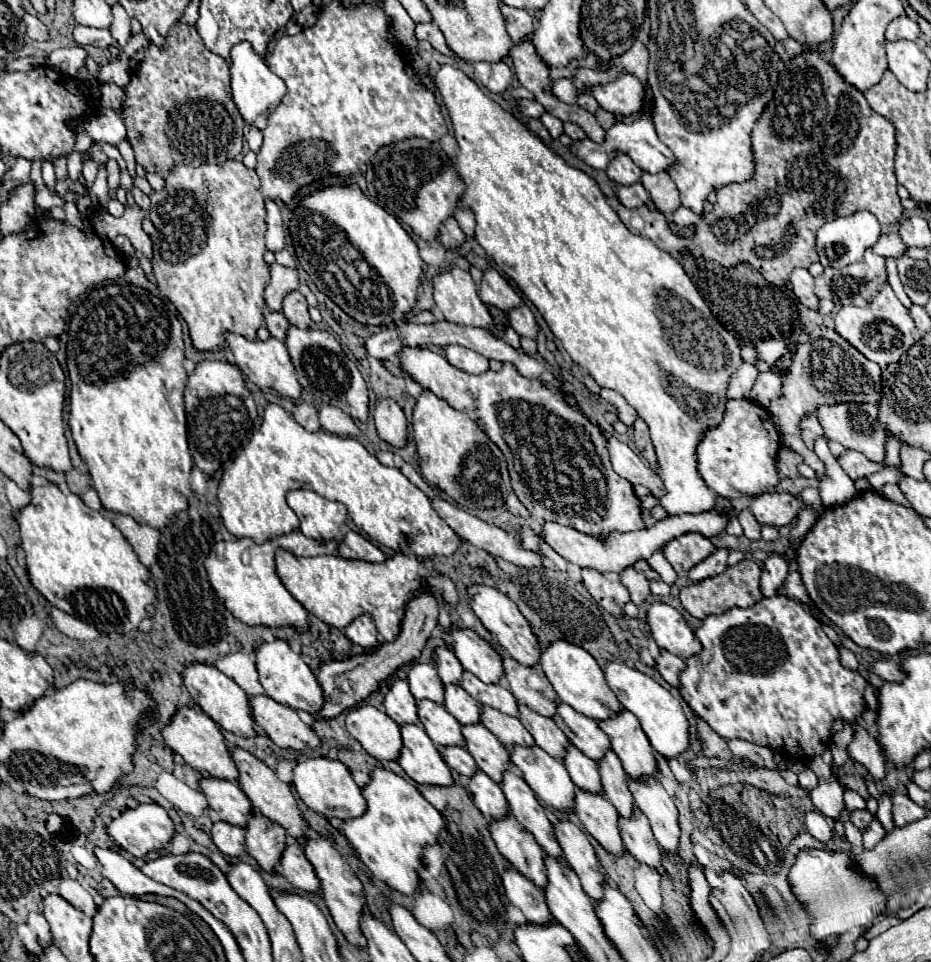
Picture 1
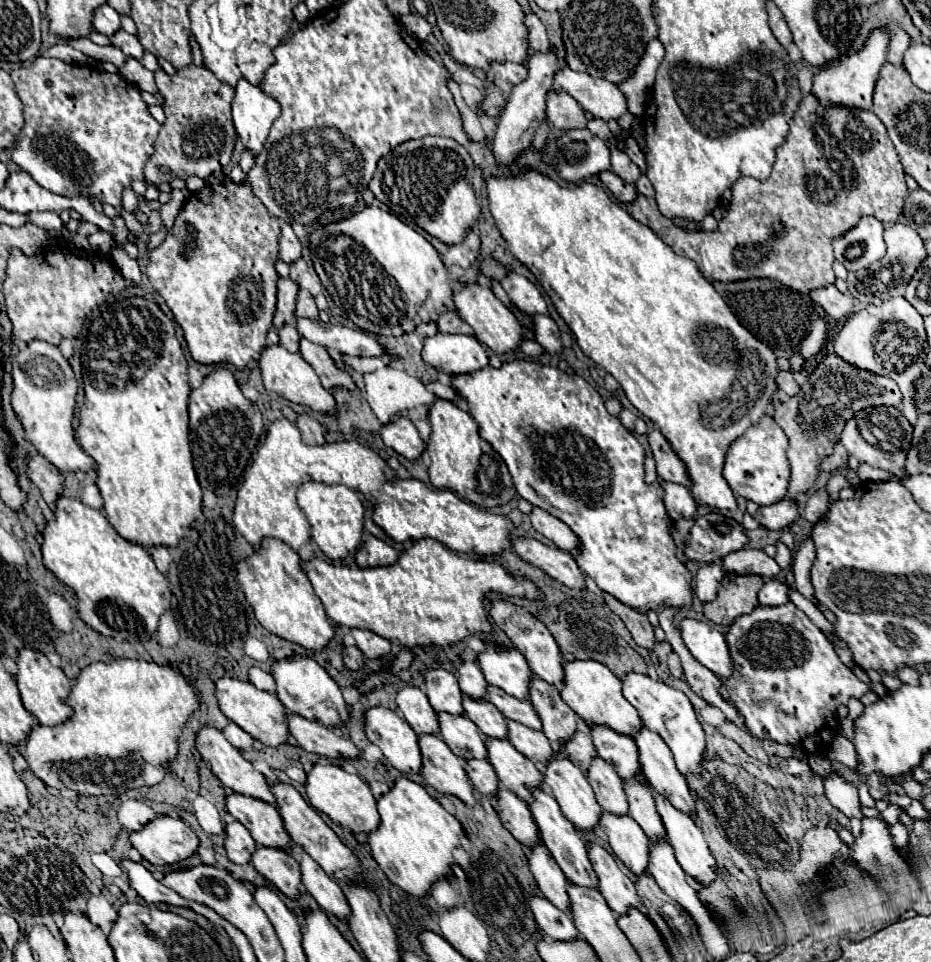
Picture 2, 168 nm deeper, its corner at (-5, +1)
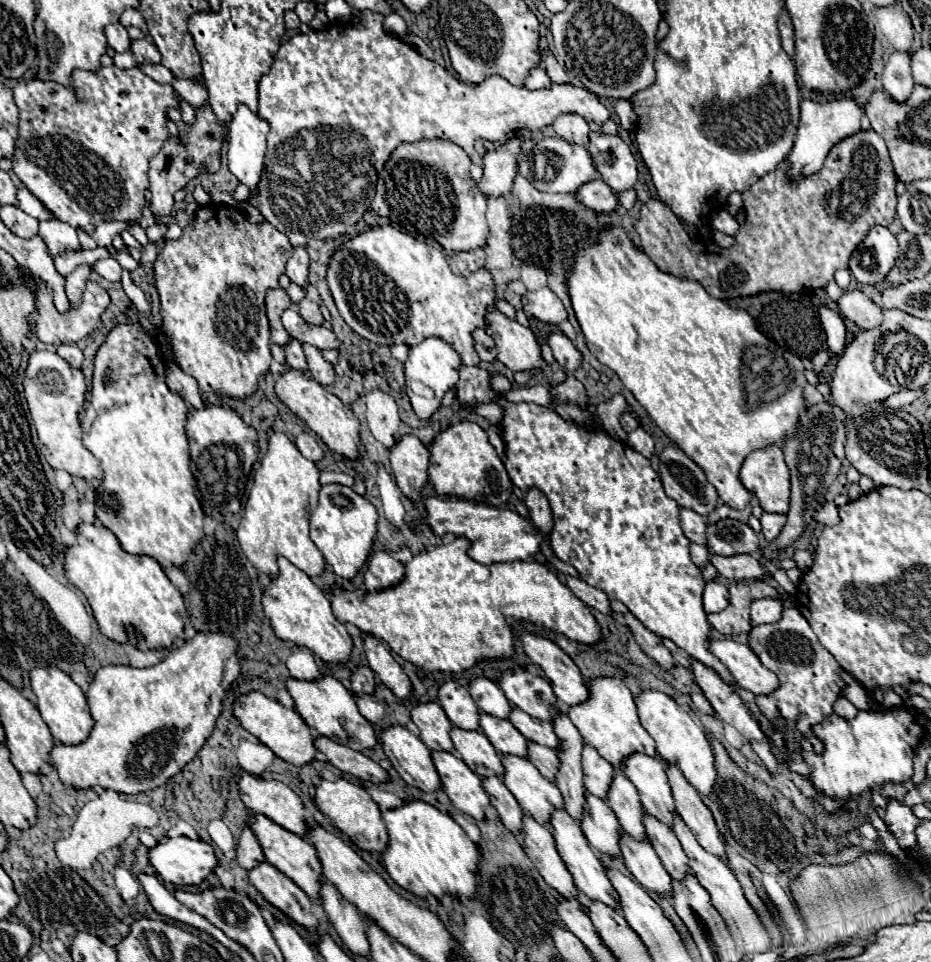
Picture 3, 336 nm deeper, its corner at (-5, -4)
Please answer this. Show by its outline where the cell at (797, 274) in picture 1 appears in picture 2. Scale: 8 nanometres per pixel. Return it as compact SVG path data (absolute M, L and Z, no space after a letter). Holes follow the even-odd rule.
M834 284L828 286L828 288L818 288L818 290L812 290L810 296L814 298L814 302L818 302L826 314L834 320L846 320L846 316L852 314L852 308L854 308L854 298L848 294L848 292L840 292Z

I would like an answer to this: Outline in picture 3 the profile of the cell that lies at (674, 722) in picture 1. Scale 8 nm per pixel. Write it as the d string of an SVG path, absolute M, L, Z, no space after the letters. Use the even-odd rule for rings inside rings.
M646 689L642 693L638 693L634 697L636 707L638 707L638 717L642 727L650 733L650 737L656 741L656 751L662 759L674 763L684 777L688 779L688 783L702 795L706 797L716 781L716 769L714 769L714 755L712 755L712 747L706 741L706 735L702 731L702 727L694 721L692 713L678 705L672 697L668 697L666 693L660 691L652 691Z

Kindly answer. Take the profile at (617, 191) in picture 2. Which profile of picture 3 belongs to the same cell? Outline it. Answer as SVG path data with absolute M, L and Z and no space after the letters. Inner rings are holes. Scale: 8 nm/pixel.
M594 179L594 181L584 183L584 185L576 191L576 197L578 197L586 207L590 207L590 209L594 209L594 211L602 211L602 213L614 211L614 209L620 205L616 193L612 191L612 187L610 187L604 179Z

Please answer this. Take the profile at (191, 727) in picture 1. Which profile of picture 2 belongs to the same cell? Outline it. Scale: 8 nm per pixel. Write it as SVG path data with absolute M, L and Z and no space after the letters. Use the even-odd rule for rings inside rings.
M204 728L204 732L200 732L200 736L196 738L196 748L202 756L204 762L212 764L212 772L222 780L224 786L228 786L230 790L238 792L238 794L244 794L244 796L250 796L250 798L258 798L262 802L268 802L272 806L276 806L276 798L270 790L270 784L268 784L268 778L264 774L260 774L258 770L254 770L254 766L224 738L224 734L216 728Z

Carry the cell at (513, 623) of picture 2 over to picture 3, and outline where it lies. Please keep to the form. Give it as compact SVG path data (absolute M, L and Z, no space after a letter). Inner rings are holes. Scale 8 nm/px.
M526 629L520 631L520 641L526 655L550 681L554 695L564 707L572 707L586 701L588 689L578 667L556 643Z

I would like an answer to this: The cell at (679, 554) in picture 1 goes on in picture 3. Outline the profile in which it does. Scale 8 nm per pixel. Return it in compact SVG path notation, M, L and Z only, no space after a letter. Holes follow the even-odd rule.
M722 519L718 523L710 523L706 529L708 535L708 551L714 555L738 555L738 553L756 553L758 551L758 535L742 521Z

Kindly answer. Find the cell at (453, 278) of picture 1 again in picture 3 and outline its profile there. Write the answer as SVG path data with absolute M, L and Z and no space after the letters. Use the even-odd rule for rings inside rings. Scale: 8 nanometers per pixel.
M498 309L486 313L486 333L494 339L498 349L498 361L502 361L512 371L524 371L538 367L540 371L546 363L540 357L540 345L534 333L514 319L508 319Z

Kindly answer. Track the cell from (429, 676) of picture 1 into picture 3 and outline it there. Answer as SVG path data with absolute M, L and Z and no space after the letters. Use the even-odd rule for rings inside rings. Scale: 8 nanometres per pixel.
M446 681L438 689L438 703L444 709L446 717L460 729L480 729L478 717L480 711L474 705L466 687L456 681Z

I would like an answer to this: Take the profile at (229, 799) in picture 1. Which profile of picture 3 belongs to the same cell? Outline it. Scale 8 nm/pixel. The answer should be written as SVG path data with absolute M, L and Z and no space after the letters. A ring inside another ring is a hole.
M252 813L248 817L248 825L250 829L256 833L256 839L260 841L260 847L264 851L264 857L270 865L274 865L276 869L280 869L286 877L290 877L300 889L304 889L310 897L318 899L318 889L320 889L320 881L322 881L322 865L316 857L316 849L304 841L300 835L290 833L288 829L284 829L282 825L274 823L272 819L260 815L260 813Z

